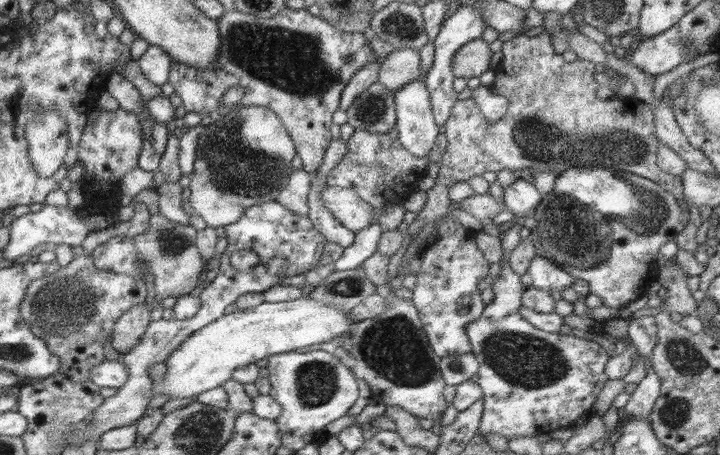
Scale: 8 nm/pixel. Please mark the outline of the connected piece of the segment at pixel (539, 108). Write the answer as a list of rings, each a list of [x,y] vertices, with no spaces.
[[[538,29],[529,34],[523,32],[513,38],[503,41],[500,49],[503,56],[498,64],[494,81],[488,86],[491,94],[507,95],[509,106],[505,115],[495,122],[487,124],[479,112],[479,107],[473,97],[458,100],[451,107],[449,117],[445,122],[447,146],[439,162],[439,172],[433,186],[425,192],[426,202],[413,222],[408,224],[410,240],[415,240],[419,228],[427,222],[437,221],[441,216],[450,212],[447,193],[458,182],[467,181],[471,177],[479,177],[484,172],[497,173],[499,170],[511,171],[532,168],[539,172],[553,172],[555,176],[565,172],[567,168],[609,168],[619,174],[636,174],[659,185],[666,192],[671,192],[677,202],[685,201],[680,176],[671,176],[656,166],[656,152],[659,140],[655,137],[653,125],[653,111],[640,100],[628,98],[598,98],[595,95],[598,84],[593,77],[594,62],[576,58],[573,62],[566,62],[561,54],[555,53],[551,44],[551,37],[546,30]]]

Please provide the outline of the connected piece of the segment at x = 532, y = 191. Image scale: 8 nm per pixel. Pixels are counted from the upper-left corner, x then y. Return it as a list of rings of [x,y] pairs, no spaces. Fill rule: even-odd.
[[[516,179],[503,190],[503,203],[505,209],[514,215],[529,216],[533,208],[540,204],[542,195],[533,183]]]

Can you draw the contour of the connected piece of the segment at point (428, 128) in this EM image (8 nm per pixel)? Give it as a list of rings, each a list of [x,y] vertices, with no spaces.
[[[420,77],[398,88],[393,96],[396,115],[395,128],[399,131],[395,140],[410,156],[415,156],[421,161],[423,158],[427,158],[427,154],[433,148],[436,136],[439,134],[437,124],[433,121],[427,87]]]

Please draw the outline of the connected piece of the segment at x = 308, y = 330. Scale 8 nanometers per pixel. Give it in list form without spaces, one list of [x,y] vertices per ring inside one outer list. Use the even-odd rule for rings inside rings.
[[[301,295],[295,300],[270,303],[225,314],[192,332],[164,360],[166,371],[160,381],[152,381],[151,395],[169,395],[169,399],[197,397],[222,386],[235,368],[255,363],[274,354],[294,351],[301,346],[327,342],[354,329],[349,313]]]

